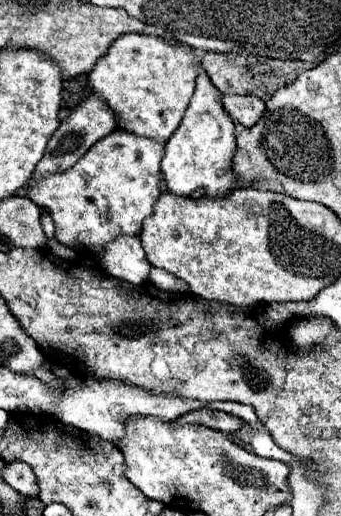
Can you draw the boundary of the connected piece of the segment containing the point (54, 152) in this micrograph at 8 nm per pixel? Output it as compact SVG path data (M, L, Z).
M98 94L86 96L78 106L74 106L70 110L68 118L64 122L60 122L58 130L54 132L54 136L50 138L50 142L46 146L46 154L44 154L42 162L38 162L38 170L34 172L34 178L30 180L30 184L38 182L46 174L56 174L56 172L64 172L64 170L72 168L98 140L102 140L104 136L108 136L114 130L116 130L116 116L112 114L110 106L106 102L102 102L102 96L98 96Z

